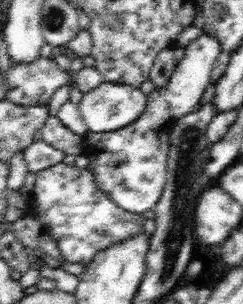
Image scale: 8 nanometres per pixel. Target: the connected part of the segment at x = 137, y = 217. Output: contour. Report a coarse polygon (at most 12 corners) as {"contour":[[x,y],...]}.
{"contour":[[87,168],[36,173],[28,214],[64,261],[141,235],[146,220],[97,190]]}

